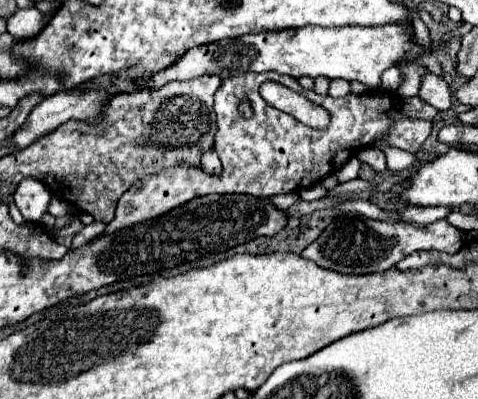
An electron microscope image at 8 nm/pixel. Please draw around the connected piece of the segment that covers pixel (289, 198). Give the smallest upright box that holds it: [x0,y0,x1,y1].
[269,192,299,210]

